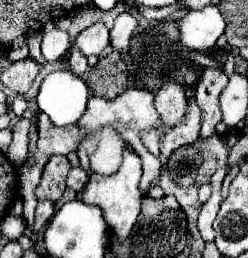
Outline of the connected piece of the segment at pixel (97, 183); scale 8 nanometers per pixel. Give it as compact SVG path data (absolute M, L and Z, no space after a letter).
M126 147L120 169L114 175L92 173L88 183L86 183L86 187L84 187L84 191L82 191L82 201L102 209L104 219L106 219L106 223L110 227L110 233L118 241L124 241L130 235L130 231L132 231L132 227L134 227L134 223L136 223L136 219L140 215L140 209L142 209L144 195L142 195L142 191L138 187L140 185L140 177L142 177L142 165L140 163L142 163L140 155L136 155L136 151Z

